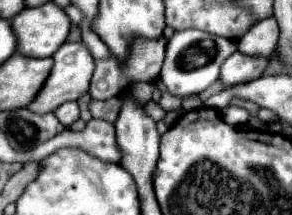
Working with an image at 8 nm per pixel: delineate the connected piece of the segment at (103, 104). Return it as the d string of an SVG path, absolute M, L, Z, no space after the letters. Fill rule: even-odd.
M107 99L107 101L89 101L89 111L95 119L107 119L107 121L115 121L117 113L119 113L119 99Z

